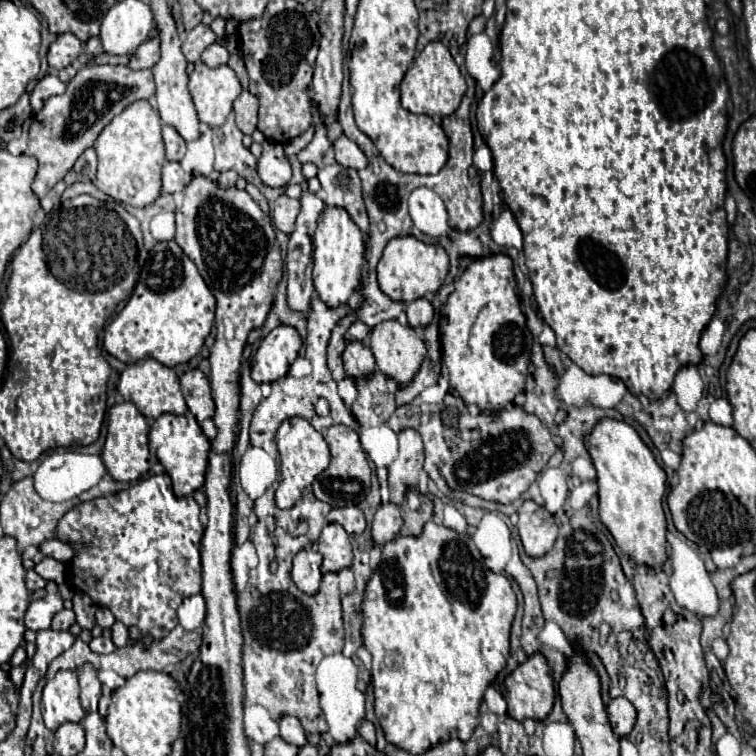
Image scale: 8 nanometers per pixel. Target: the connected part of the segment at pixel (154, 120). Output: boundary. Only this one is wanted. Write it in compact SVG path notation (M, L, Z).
M137 100L129 104L121 114L117 114L95 140L95 152L99 158L97 180L93 184L115 198L117 202L129 206L149 206L161 194L161 168L167 162L161 138L161 118L151 108L147 100Z

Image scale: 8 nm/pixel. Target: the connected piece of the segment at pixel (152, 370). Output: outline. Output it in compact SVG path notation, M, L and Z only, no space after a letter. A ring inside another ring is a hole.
M153 358L127 364L127 368L121 372L117 390L127 402L133 402L139 408L139 412L147 418L159 418L161 414L187 414L187 404L181 394L177 374Z

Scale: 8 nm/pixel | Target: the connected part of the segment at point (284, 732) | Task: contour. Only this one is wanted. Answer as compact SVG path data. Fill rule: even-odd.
M283 716L279 720L279 730L281 730L281 738L293 746L305 746L307 744L307 738L305 738L305 732L303 732L303 726L301 722L295 718L295 716Z

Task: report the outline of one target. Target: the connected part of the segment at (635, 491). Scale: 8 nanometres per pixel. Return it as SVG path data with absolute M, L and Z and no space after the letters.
M603 418L583 438L585 448L597 470L599 486L599 518L611 532L617 546L631 556L637 564L663 566L665 554L665 512L663 498L666 494L666 473L657 464L653 452L641 440L637 430L613 418Z

